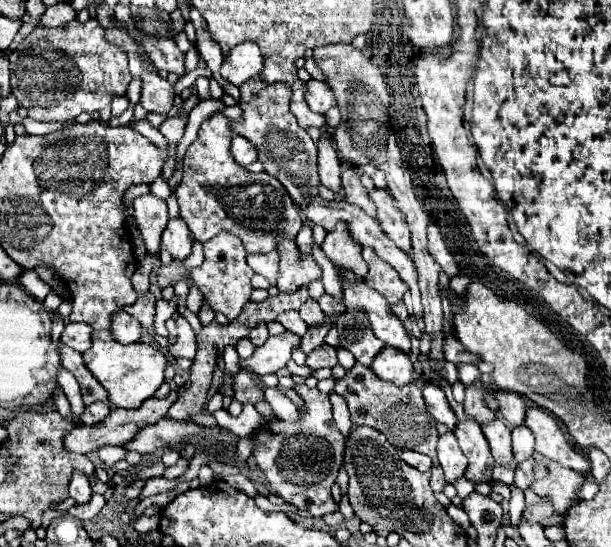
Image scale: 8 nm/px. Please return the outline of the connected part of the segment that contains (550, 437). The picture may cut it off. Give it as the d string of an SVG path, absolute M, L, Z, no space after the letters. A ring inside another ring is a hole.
M532 405L526 409L524 423L530 427L530 431L536 437L536 443L538 443L536 451L538 453L542 453L548 459L558 461L560 465L570 467L578 473L588 473L590 461L568 443L564 431L560 429L556 417L550 411Z

